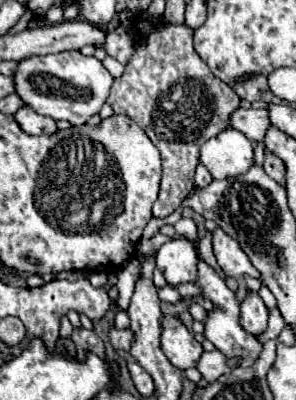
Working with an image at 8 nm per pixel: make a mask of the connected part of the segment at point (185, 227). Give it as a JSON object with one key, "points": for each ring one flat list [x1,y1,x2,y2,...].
{"points":[[181,218,181,220,179,220,177,224,173,224,173,226,175,226,175,234,187,236,187,238,191,238,191,240,197,240,197,226,195,226,193,220]]}

